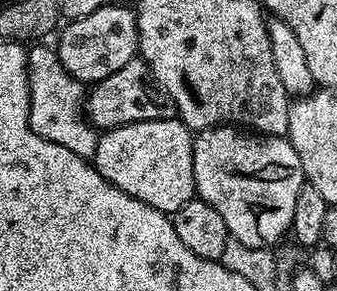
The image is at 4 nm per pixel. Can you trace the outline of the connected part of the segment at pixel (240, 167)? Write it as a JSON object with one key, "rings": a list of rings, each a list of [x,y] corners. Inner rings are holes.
{"rings":[[[237,126],[202,128],[193,138],[193,169],[196,195],[219,210],[223,222],[227,222],[230,237],[246,246],[269,248],[279,243],[285,235],[290,235],[295,218],[295,204],[307,181],[299,162],[299,154],[295,154],[295,146],[288,138],[250,134]]]}

